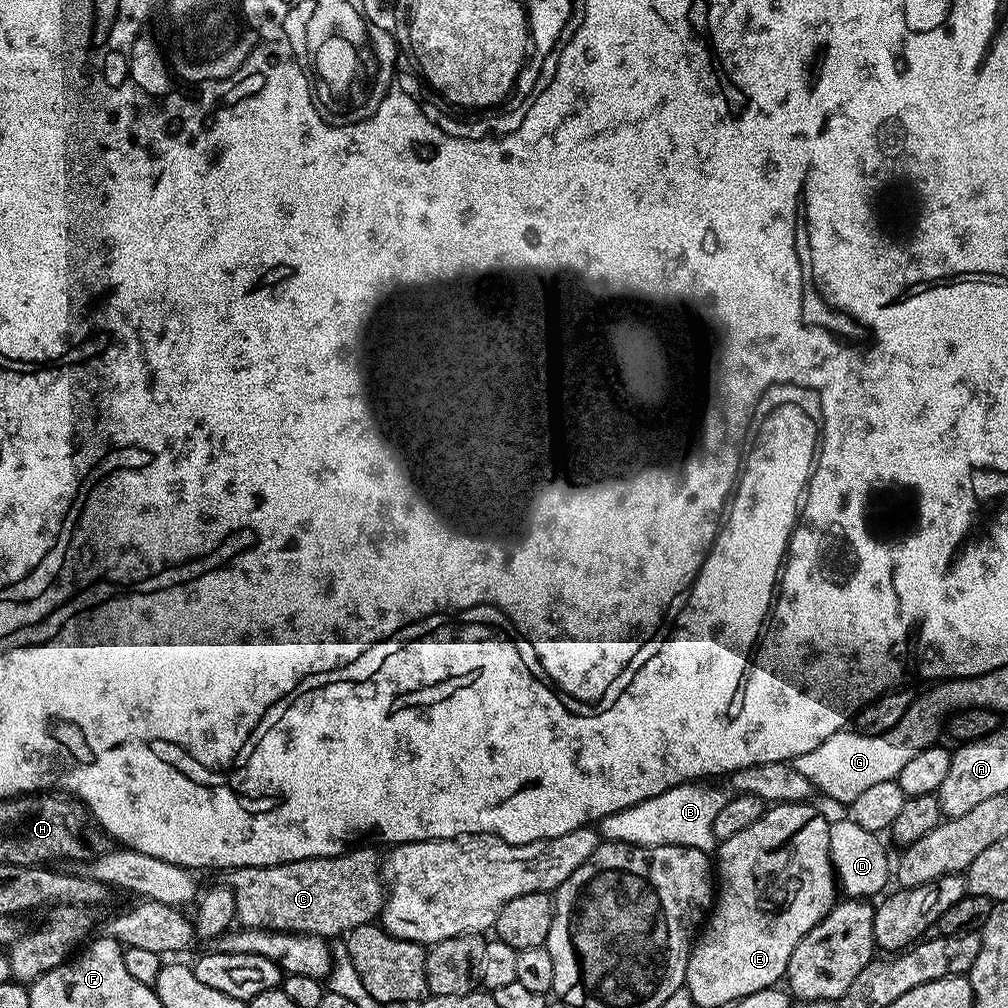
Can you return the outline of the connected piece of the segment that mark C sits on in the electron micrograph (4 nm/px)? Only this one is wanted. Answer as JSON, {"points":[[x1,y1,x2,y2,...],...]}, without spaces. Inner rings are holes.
{"points":[[372,846,353,847,343,856,295,860,269,868,234,868,227,876,226,884,232,889,236,903,235,919,246,928,304,933,325,938,343,937,358,926,373,923,384,911,386,884,382,879,382,856]]}

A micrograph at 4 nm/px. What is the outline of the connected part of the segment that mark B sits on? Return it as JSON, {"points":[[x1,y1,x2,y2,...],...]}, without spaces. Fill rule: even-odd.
{"points":[[700,782,679,784,654,798,643,800,641,804,610,814,599,821,599,835,605,841,617,840,623,844,677,844,711,853,718,844,714,834,714,817,718,815,718,810,722,810,726,796,716,788,703,788,704,786]]}

